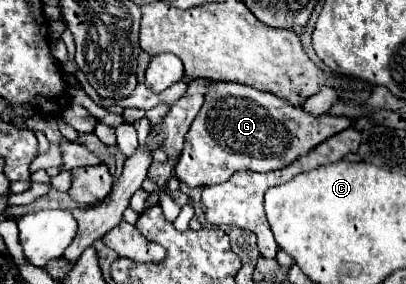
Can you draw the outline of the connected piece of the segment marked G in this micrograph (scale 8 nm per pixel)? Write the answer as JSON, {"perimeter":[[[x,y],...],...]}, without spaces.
{"perimeter":[[[218,81],[208,87],[204,105],[186,133],[184,149],[176,163],[176,175],[188,187],[208,187],[208,185],[218,185],[218,183],[228,181],[236,171],[242,171],[242,169],[274,171],[274,169],[286,167],[300,155],[314,149],[324,139],[348,129],[350,125],[352,125],[350,119],[344,115],[324,113],[324,115],[314,117],[314,115],[306,113],[302,107],[292,107],[290,103],[278,99],[272,93],[264,93],[264,91],[258,91],[258,89],[240,85],[240,83]]]}

